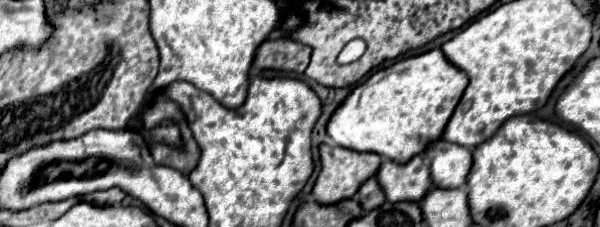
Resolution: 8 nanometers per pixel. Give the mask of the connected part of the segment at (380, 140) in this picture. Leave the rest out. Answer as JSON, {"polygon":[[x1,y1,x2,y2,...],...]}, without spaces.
{"polygon":[[440,49,406,57,376,71,360,83,336,107,326,131,340,147,372,151,386,159,406,163,414,155,422,153,430,141,442,135,466,85,466,73,452,67]]}

